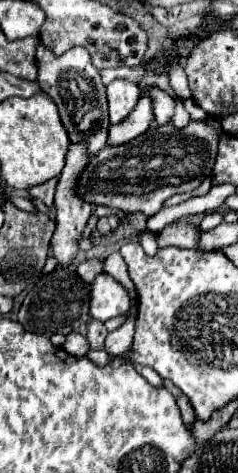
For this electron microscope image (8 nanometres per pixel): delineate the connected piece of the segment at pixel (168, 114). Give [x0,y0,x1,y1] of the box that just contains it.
[150,86,174,124]

